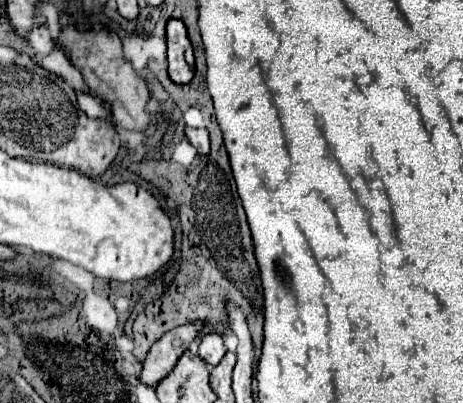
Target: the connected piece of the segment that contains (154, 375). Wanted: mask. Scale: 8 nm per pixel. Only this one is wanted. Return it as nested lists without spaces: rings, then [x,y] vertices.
[[[187,323],[181,327],[175,327],[167,331],[149,351],[145,363],[143,363],[143,373],[141,373],[141,383],[147,387],[155,387],[177,363],[179,355],[189,347],[191,341],[197,339],[201,331],[201,323]]]

